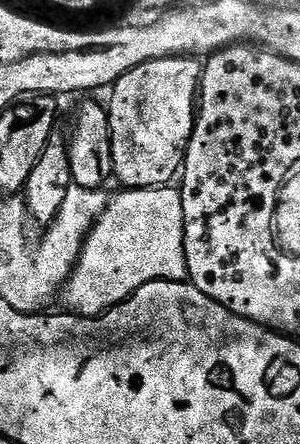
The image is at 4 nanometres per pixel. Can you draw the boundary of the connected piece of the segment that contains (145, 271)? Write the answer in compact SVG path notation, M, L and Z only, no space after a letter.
M177 187L127 188L115 191L110 204L94 223L94 229L82 243L82 252L76 266L66 279L60 293L61 303L66 303L65 311L76 316L103 316L109 308L122 304L140 286L157 280L185 281L186 255L184 254L184 206L182 194Z

